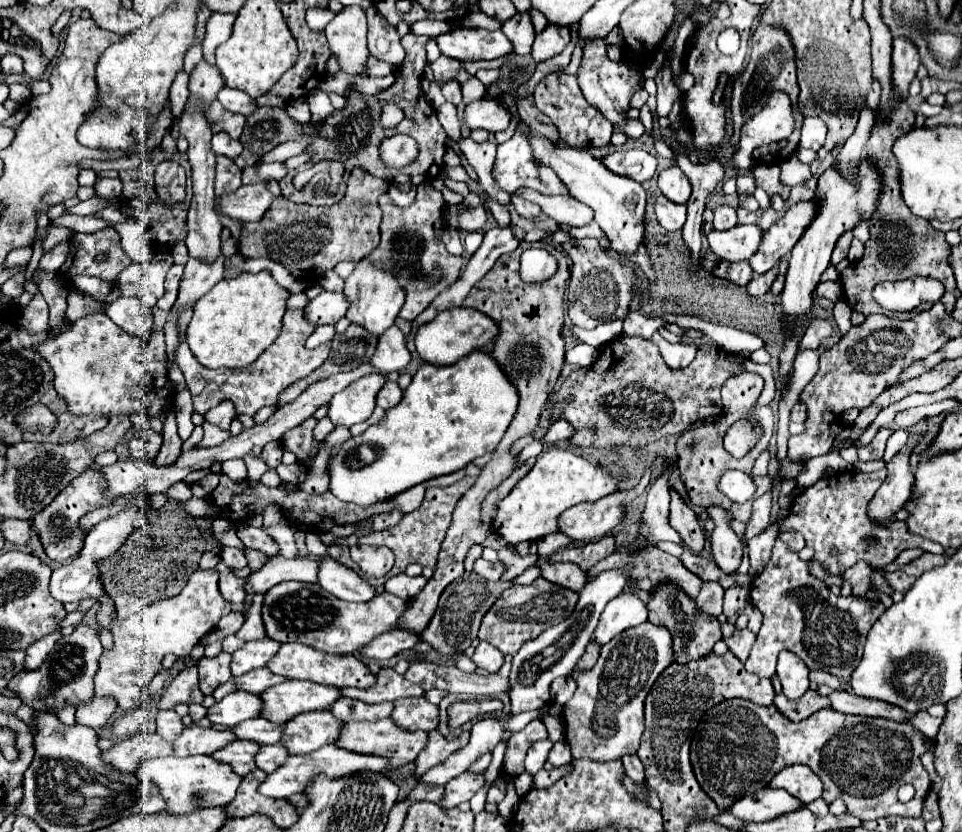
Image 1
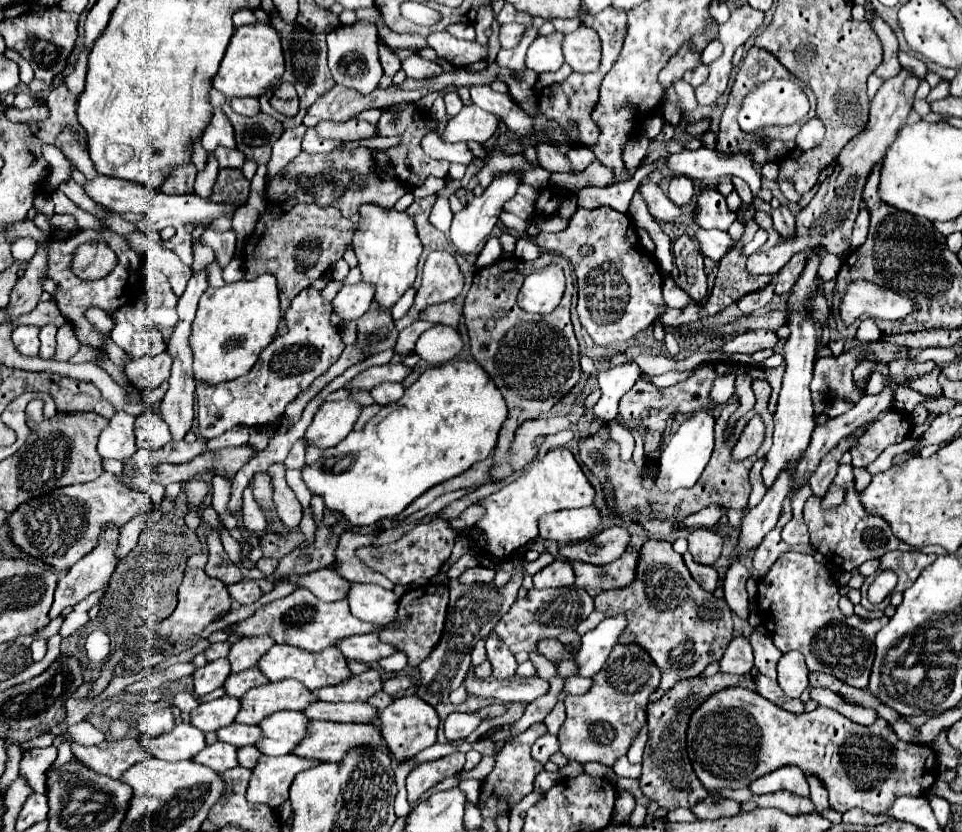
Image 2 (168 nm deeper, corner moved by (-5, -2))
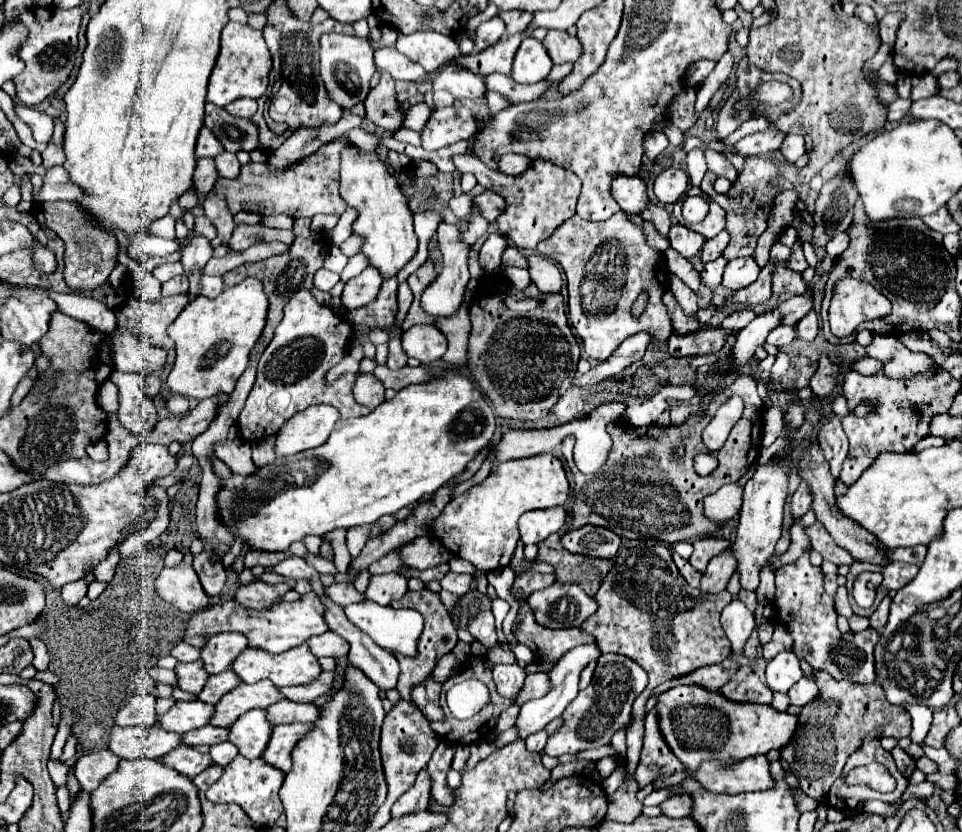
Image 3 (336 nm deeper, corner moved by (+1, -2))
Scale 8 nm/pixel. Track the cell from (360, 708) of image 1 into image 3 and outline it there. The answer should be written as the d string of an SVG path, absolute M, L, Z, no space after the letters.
M280 701L276 705L272 705L272 709L268 709L268 719L274 725L280 723L294 723L294 721L318 721L320 719L320 707L314 703L294 703L294 701Z

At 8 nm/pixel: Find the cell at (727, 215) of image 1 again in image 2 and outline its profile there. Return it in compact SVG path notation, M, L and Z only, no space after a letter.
M710 193L708 199L698 207L696 213L696 223L702 229L720 229L728 231L728 227L736 221L736 213L728 209L724 195L720 193Z

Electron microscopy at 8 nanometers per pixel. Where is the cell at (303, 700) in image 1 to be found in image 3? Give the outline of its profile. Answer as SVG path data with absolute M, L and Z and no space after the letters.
M264 679L252 685L238 685L236 689L228 691L218 703L216 703L216 713L212 717L212 725L218 727L228 727L232 725L240 715L244 715L250 709L266 709L278 701L282 701L284 695L280 689Z

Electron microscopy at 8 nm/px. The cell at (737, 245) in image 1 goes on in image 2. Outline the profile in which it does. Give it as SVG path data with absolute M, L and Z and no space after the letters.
M698 229L696 235L694 235L698 247L700 247L700 253L704 257L710 257L714 263L718 263L724 253L728 251L728 247L732 245L732 239L726 231L718 231L718 229Z

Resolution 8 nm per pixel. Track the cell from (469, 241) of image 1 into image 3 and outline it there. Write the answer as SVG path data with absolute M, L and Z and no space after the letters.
M492 233L486 243L482 245L480 249L480 267L486 271L486 273L494 273L500 269L500 257L506 249L508 241L500 235L500 233Z

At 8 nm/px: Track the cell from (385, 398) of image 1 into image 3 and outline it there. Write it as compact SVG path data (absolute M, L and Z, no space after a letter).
M372 373L358 375L356 385L354 385L354 395L360 405L374 409L384 401L384 385L380 385L380 381L372 377Z

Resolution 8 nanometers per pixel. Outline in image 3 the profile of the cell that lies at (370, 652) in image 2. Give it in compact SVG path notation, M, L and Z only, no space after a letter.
M334 631L308 639L308 645L316 657L334 657L334 659L346 657L348 649L350 649L348 641L344 641L344 637L340 637Z

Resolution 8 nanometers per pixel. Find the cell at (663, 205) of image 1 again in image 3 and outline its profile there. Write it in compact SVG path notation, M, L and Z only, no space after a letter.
M616 177L612 181L612 197L626 213L642 213L650 207L648 187L640 177Z

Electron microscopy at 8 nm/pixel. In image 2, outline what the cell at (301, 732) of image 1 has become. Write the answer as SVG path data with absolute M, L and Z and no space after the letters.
M278 711L266 717L266 721L260 721L258 727L262 729L260 741L256 741L256 747L264 755L288 755L298 741L306 735L306 723L308 719L302 713L294 711Z

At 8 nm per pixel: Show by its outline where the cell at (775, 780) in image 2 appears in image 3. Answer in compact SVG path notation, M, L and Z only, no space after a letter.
M766 755L750 757L750 761L740 761L740 765L720 765L716 761L702 763L694 775L704 789L712 793L746 793L746 791L768 791L774 789L774 779L770 773L770 759Z

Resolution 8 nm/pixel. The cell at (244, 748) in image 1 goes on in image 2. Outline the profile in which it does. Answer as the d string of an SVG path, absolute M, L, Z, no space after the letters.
M220 741L202 749L202 753L198 753L198 757L194 757L192 761L198 761L198 763L210 767L216 773L224 773L226 769L232 769L238 765L236 747L230 743L220 743Z

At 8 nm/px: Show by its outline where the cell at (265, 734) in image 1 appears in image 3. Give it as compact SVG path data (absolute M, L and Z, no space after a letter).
M204 725L204 729L194 729L192 733L184 733L184 743L186 745L218 745L228 741L228 729L224 727L214 727L214 725Z

